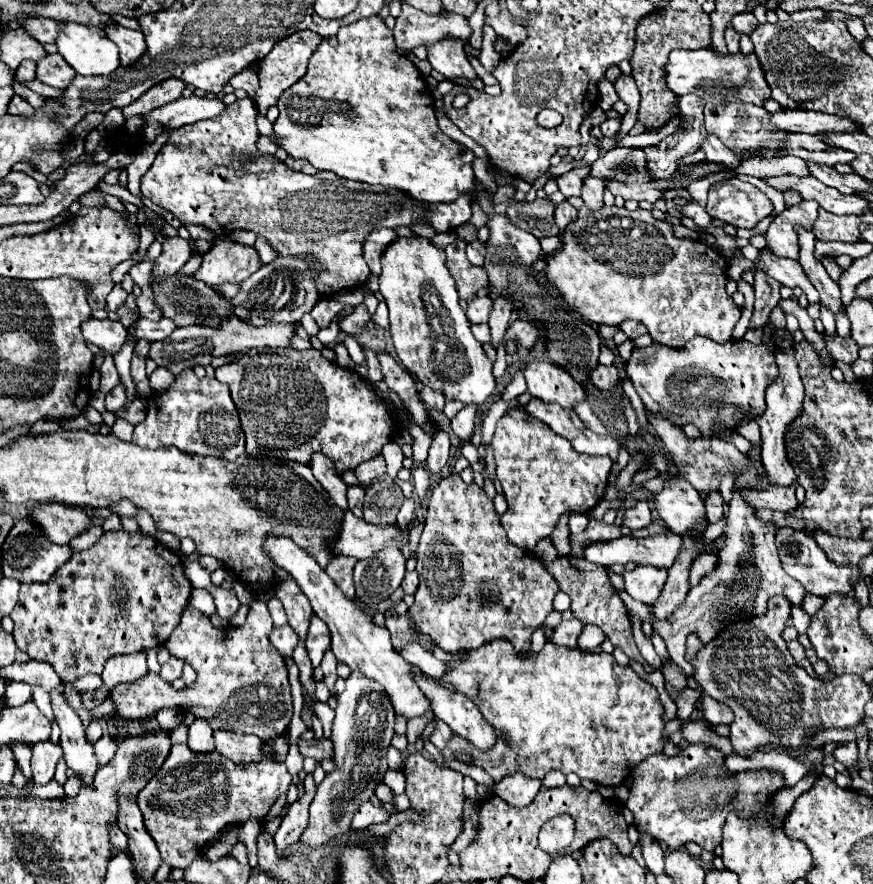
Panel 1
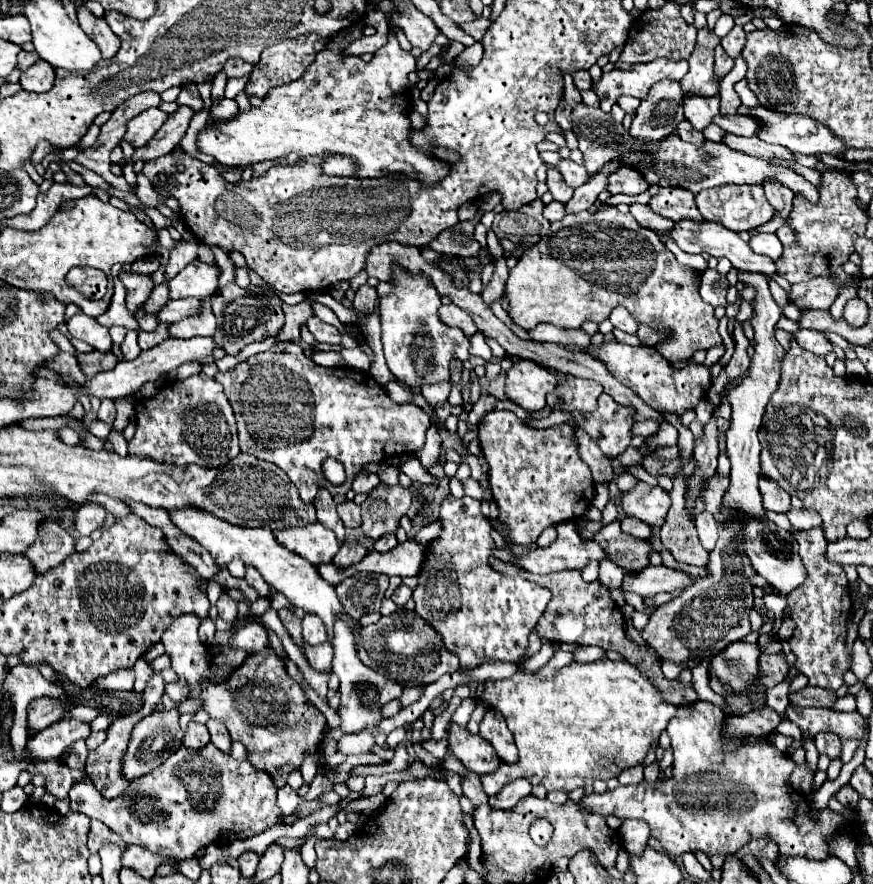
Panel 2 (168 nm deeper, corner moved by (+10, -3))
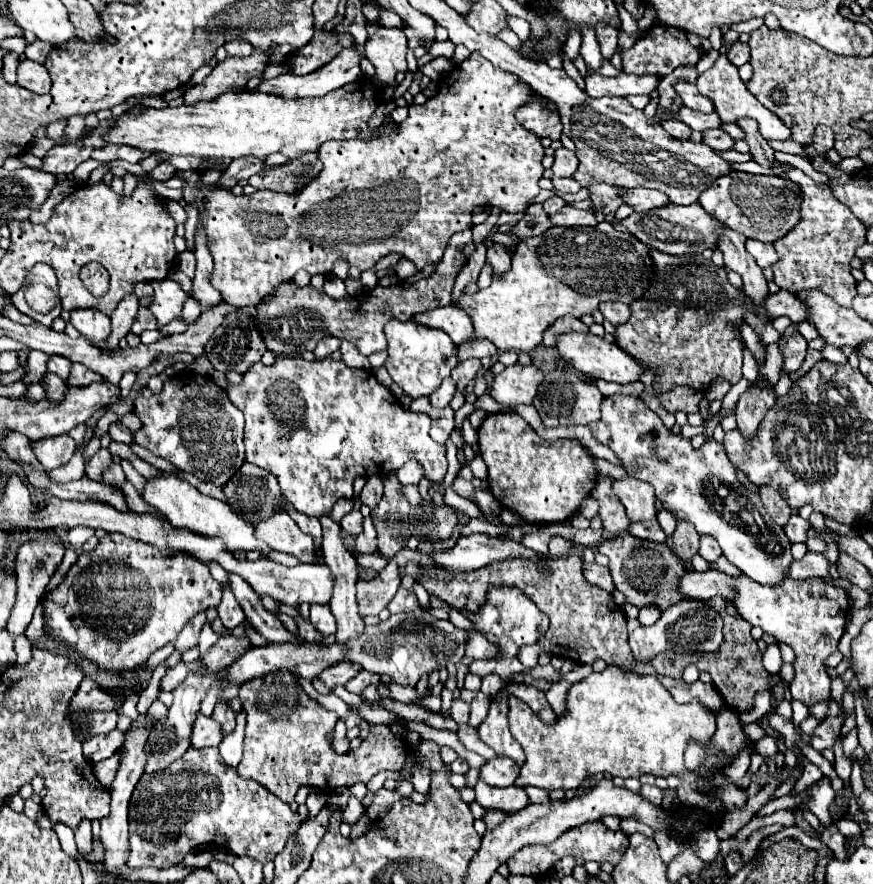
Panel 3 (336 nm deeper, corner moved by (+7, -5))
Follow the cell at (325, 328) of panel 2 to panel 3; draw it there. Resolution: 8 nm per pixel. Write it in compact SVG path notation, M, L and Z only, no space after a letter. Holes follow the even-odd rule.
M325 336L323 340L319 340L319 344L317 344L317 348L315 348L313 352L315 352L317 360L319 360L319 358L325 358L325 356L329 356L331 352L339 350L339 344L341 344L341 340L339 340L339 338L333 338L333 336Z

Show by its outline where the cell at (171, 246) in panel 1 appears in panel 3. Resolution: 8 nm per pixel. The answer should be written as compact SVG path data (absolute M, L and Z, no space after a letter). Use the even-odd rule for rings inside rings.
M127 294L127 296L119 302L117 310L111 314L113 330L111 330L109 340L105 340L105 342L95 342L95 344L101 346L101 348L117 348L119 340L121 340L123 336L127 336L127 332L131 330L131 324L135 322L135 316L137 316L137 310L139 310L139 296Z

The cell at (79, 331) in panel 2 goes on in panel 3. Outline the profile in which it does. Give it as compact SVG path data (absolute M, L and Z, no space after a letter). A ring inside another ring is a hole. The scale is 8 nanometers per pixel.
M77 310L71 312L71 324L81 332L83 338L93 342L103 342L109 338L111 320L99 310Z

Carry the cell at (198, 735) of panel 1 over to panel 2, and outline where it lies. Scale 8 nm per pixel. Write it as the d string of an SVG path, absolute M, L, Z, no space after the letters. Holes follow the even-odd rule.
M190 722L186 728L186 734L184 734L184 746L190 750L198 750L198 748L204 748L208 742L210 742L208 728L204 724Z

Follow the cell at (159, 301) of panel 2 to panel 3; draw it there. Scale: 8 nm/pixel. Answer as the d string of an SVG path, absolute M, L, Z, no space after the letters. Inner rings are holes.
M141 306L139 308L139 314L137 314L137 318L133 322L133 328L131 328L131 332L137 334L137 336L143 330L157 330L157 318L153 316L153 312L147 306Z

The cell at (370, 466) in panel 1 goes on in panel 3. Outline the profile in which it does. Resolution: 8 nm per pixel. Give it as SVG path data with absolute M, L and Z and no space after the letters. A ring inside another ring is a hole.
M373 474L373 476L367 478L367 484L365 484L365 488L361 490L359 498L361 498L363 504L367 504L369 508L373 508L373 506L377 506L381 494L383 494L383 482L381 482L381 476Z

